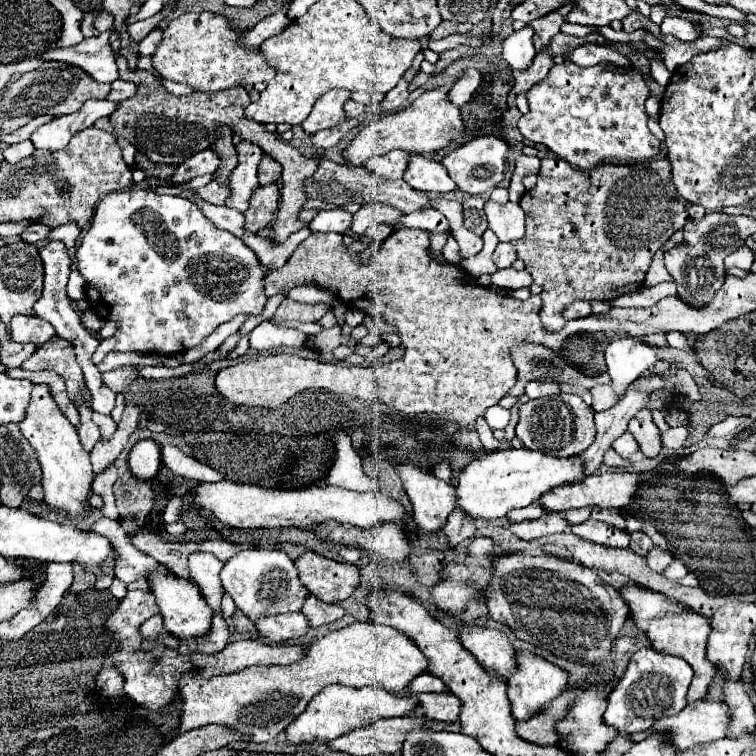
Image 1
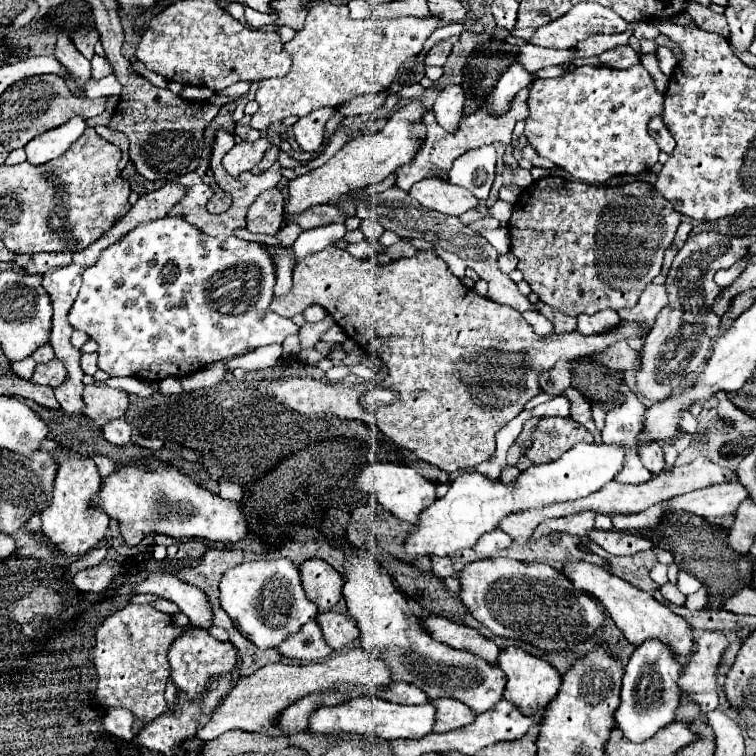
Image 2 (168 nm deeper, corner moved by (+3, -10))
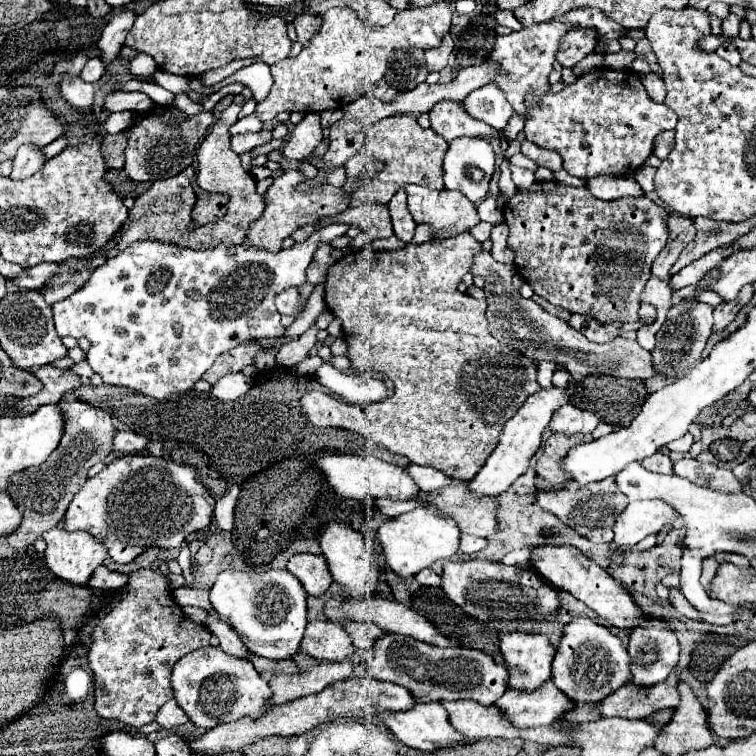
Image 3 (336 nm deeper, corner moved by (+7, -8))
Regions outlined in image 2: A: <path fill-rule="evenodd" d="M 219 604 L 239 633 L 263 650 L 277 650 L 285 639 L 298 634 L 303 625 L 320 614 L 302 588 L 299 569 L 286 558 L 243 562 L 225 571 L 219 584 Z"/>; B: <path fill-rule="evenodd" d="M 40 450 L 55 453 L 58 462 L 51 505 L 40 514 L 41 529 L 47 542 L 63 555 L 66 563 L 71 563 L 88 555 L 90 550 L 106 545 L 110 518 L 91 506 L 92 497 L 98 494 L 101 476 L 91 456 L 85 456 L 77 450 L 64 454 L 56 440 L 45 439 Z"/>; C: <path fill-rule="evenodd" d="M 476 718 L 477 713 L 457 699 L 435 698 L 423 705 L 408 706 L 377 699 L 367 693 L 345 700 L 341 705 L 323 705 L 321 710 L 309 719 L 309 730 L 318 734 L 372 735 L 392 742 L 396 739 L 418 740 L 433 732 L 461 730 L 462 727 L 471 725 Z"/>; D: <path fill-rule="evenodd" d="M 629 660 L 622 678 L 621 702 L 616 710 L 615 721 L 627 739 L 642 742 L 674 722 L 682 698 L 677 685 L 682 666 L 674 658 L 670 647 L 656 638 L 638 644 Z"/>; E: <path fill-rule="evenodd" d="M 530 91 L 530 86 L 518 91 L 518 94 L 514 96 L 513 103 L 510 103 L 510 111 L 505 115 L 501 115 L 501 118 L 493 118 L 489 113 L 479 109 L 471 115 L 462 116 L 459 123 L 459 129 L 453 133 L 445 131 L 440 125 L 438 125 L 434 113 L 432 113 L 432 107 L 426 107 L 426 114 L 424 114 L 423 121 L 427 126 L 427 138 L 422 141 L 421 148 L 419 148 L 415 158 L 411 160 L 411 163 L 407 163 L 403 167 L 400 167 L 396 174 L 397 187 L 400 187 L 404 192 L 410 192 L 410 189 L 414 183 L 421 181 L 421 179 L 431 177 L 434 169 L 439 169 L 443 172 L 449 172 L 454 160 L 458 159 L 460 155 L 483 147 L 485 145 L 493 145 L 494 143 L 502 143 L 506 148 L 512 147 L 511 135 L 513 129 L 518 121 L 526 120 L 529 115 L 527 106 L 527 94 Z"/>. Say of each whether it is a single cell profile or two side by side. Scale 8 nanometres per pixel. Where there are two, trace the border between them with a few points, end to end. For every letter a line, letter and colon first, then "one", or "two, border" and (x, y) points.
A: one
B: one
C: two, border (430, 700), (436, 714), (433, 731)
D: one
E: one

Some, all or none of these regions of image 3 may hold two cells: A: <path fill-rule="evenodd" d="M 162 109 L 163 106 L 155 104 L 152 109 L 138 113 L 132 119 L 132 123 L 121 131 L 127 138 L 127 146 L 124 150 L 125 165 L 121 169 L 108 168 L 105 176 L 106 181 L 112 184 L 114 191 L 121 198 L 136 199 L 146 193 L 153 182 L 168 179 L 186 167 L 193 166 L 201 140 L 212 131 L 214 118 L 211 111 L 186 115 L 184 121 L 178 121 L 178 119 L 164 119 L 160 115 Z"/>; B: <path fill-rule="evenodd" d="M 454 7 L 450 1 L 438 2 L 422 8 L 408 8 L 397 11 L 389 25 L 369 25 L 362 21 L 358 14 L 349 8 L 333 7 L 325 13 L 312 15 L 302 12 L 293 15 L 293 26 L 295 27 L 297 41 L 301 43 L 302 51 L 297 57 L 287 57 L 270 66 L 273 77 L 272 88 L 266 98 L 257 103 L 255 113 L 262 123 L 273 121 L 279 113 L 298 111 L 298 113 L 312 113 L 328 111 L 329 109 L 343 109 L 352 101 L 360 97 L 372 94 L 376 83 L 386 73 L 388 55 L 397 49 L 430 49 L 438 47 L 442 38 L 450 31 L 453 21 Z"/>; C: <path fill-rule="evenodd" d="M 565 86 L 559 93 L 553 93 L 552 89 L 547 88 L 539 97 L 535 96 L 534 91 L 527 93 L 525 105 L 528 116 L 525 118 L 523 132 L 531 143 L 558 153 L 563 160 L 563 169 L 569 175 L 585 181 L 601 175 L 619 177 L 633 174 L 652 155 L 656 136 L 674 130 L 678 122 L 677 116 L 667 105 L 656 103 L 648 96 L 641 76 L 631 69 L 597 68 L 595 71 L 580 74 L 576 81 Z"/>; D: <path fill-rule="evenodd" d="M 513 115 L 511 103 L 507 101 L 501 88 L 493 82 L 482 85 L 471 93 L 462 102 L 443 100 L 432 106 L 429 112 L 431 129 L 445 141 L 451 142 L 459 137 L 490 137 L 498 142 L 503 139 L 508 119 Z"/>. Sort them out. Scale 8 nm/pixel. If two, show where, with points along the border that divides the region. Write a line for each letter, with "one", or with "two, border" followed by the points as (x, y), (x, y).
A: two, border (123, 168), (136, 181), (148, 180), (152, 182)
B: two, border (318, 16), (320, 24), (303, 46)
C: one
D: two, border (462, 102), (463, 108), (474, 118), (489, 124), (494, 129), (501, 130)

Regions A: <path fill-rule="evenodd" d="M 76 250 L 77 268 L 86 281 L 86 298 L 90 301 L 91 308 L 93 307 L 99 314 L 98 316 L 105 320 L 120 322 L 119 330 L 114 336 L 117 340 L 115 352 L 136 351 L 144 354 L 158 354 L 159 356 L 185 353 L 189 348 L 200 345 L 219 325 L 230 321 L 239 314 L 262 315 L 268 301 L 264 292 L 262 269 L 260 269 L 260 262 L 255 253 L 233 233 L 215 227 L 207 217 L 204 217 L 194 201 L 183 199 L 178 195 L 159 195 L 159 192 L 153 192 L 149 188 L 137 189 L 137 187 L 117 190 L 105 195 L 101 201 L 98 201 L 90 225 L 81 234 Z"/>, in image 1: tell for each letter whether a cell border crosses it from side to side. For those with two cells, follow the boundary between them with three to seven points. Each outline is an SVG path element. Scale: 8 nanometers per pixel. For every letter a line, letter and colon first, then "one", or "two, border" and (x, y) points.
A: one

